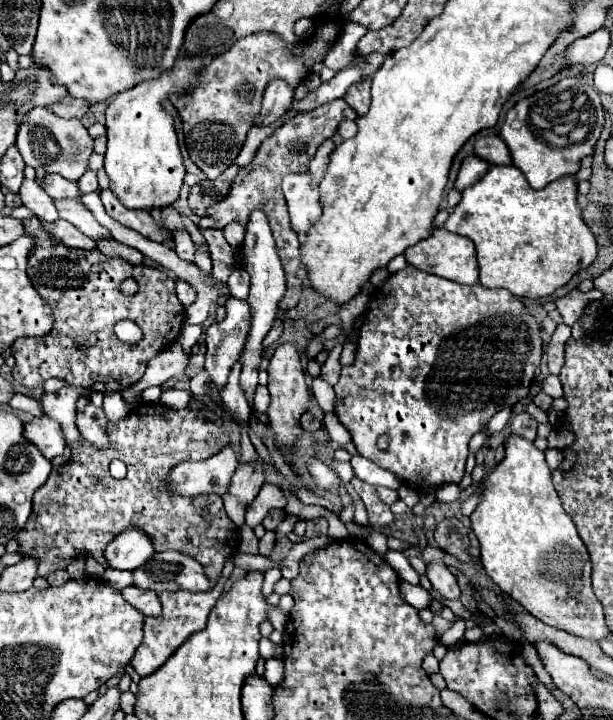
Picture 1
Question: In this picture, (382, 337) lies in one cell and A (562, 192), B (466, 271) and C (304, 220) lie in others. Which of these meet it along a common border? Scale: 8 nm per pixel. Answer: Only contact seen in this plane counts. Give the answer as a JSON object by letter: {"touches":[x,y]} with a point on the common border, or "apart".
{"A":{"touches":[502,288]},"B":{"touches":[441,276]},"C":"apart"}

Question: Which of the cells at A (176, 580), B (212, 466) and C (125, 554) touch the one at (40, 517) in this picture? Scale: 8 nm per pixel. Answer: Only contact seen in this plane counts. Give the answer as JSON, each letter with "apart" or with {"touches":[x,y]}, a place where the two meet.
{"A":{"touches":[191,557]},"B":{"touches":[193,461]},"C":{"touches":[121,533]}}

